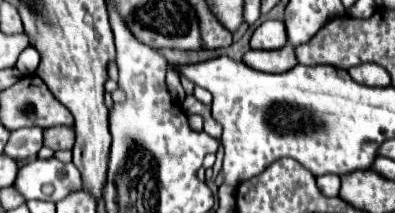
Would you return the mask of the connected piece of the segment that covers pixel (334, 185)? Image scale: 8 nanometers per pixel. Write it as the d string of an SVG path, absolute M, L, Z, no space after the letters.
M324 174L324 176L318 176L316 178L318 182L318 188L324 196L338 196L338 190L340 190L340 178L336 174Z

